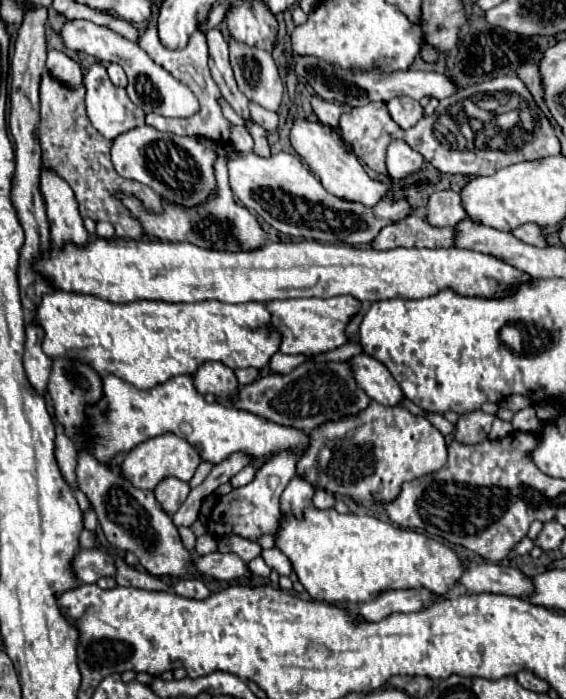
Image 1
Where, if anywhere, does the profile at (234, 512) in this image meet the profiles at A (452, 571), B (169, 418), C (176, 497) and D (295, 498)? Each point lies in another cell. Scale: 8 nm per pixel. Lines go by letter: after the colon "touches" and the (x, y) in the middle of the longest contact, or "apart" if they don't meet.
A: touches (278, 523)
B: touches (278, 453)
C: apart
D: touches (283, 491)

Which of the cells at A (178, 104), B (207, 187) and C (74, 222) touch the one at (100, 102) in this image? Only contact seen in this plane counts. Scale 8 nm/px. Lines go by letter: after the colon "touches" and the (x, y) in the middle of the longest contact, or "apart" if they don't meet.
A: touches (134, 101)
B: touches (128, 131)
C: apart

